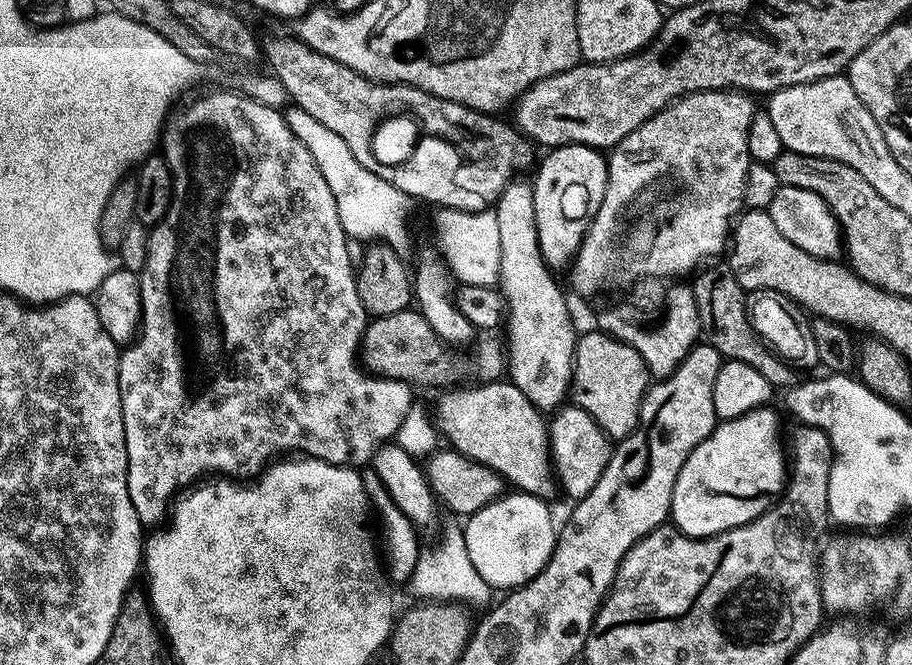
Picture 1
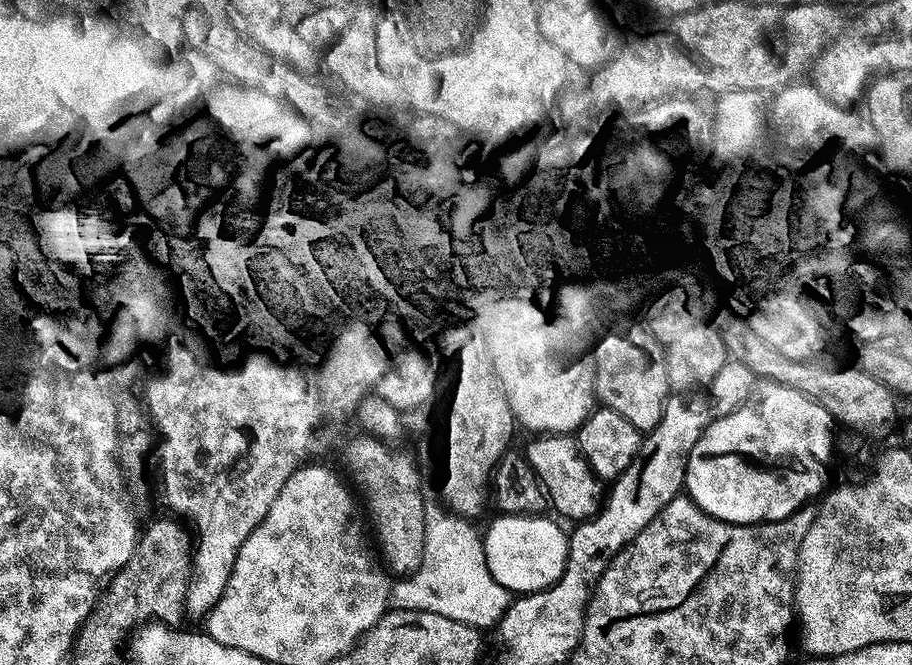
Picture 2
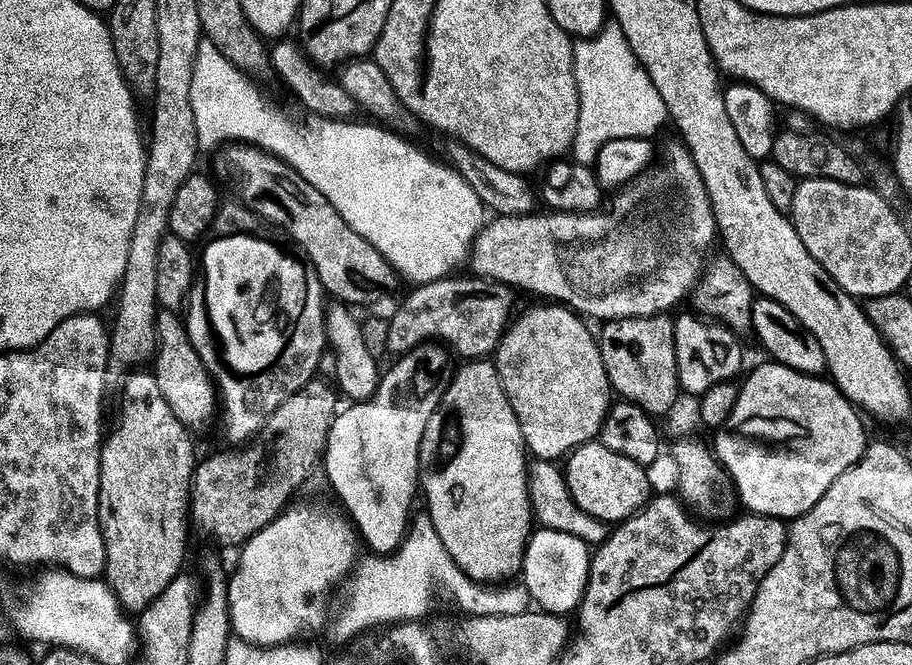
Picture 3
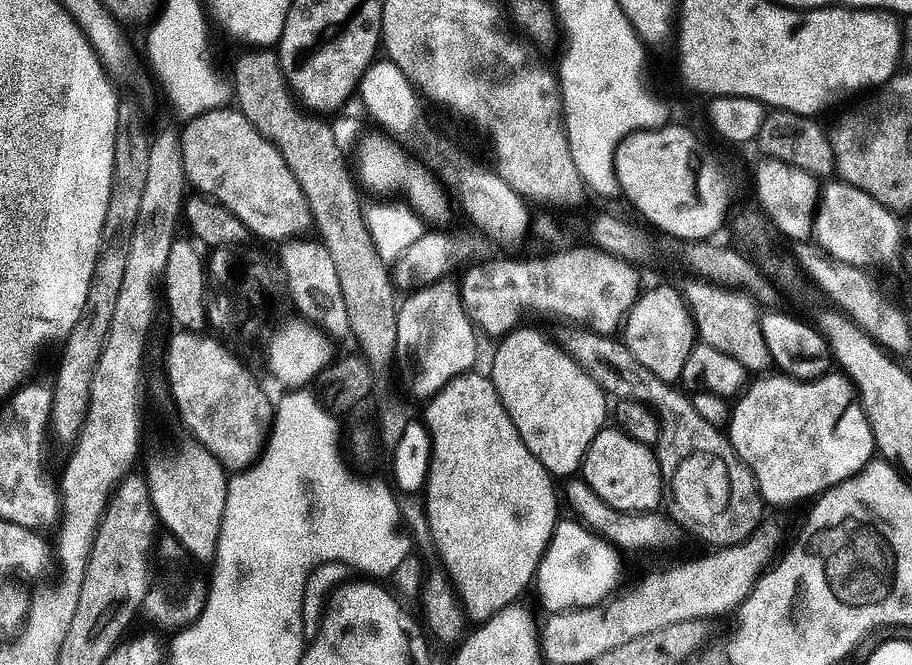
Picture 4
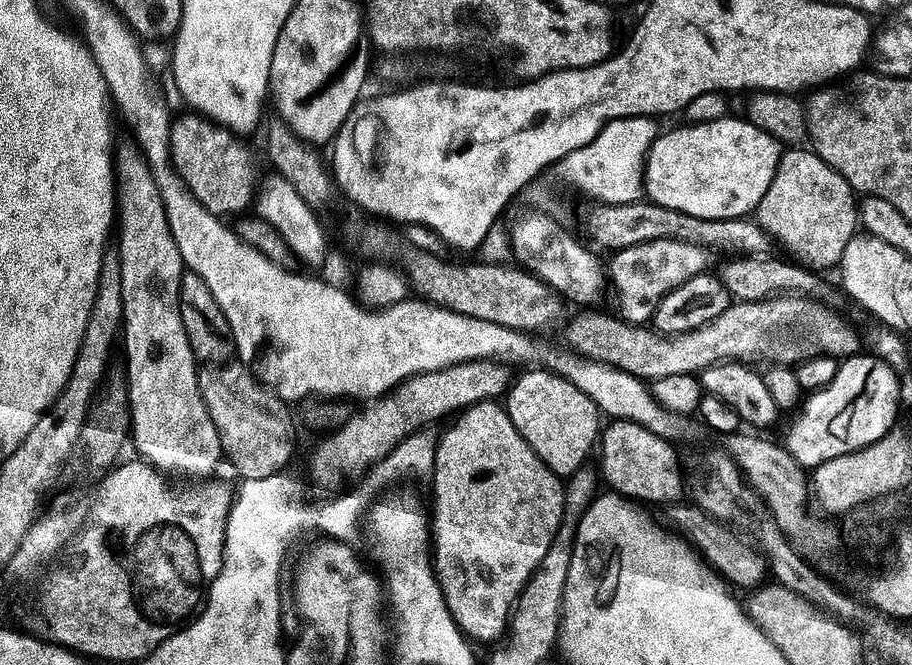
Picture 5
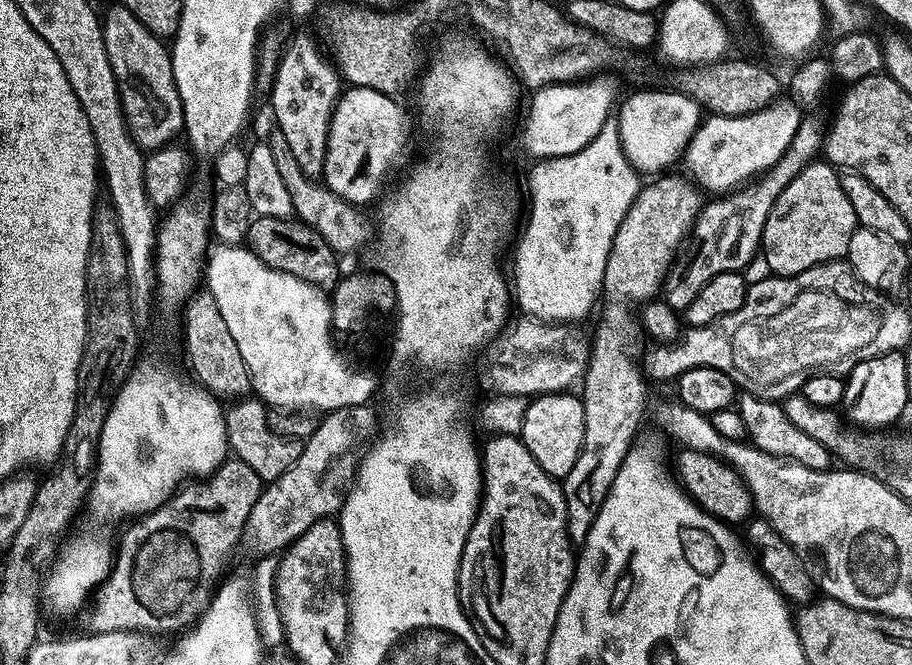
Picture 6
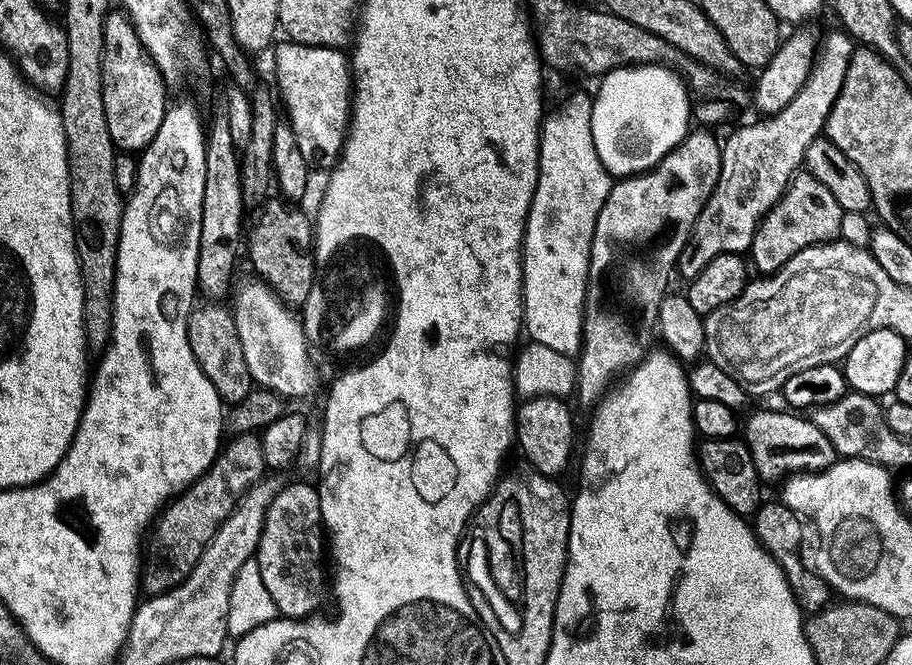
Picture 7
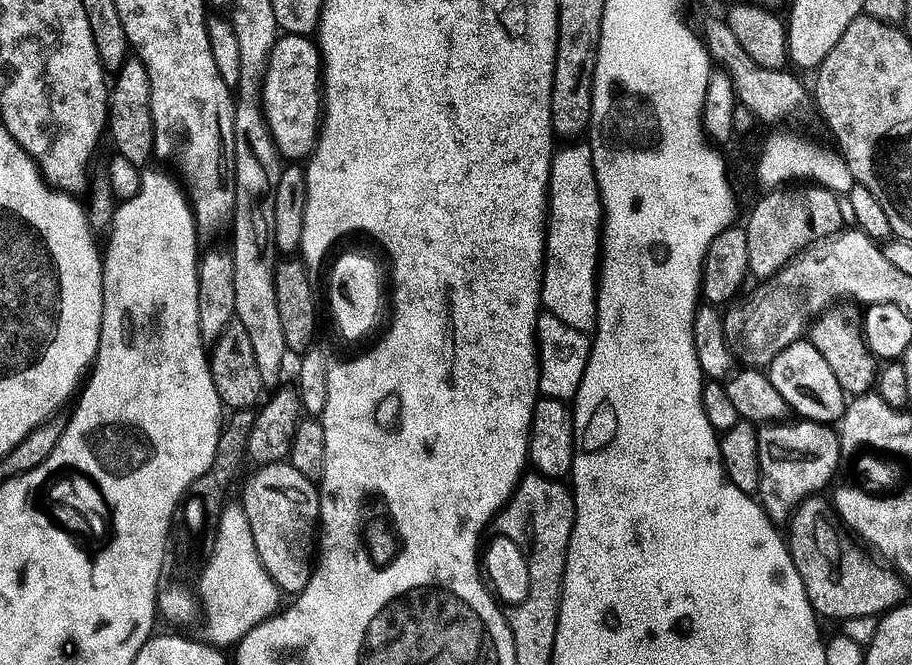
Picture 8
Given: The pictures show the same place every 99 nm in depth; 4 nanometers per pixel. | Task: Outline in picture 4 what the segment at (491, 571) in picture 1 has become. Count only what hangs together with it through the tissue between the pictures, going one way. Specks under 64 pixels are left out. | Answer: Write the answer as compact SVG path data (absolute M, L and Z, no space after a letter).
M569 518L557 524L556 533L540 563L534 581L549 613L570 612L577 608L599 608L617 595L624 564L615 545L596 535L584 524Z

